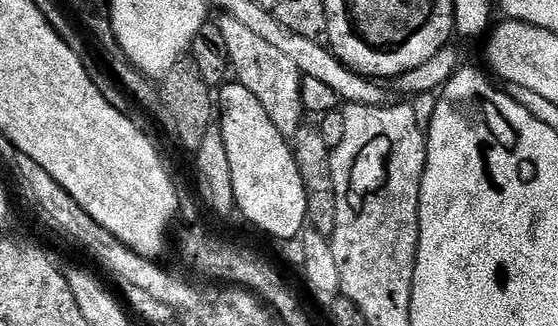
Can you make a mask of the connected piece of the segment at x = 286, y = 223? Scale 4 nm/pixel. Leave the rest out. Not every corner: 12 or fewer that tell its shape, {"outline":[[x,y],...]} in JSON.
{"outline":[[217,93],[236,210],[277,240],[308,219],[288,138],[257,95]]}

